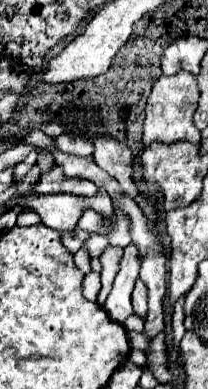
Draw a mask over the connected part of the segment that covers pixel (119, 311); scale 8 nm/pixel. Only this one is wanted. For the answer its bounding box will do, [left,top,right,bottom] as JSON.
[103,244,141,324]

